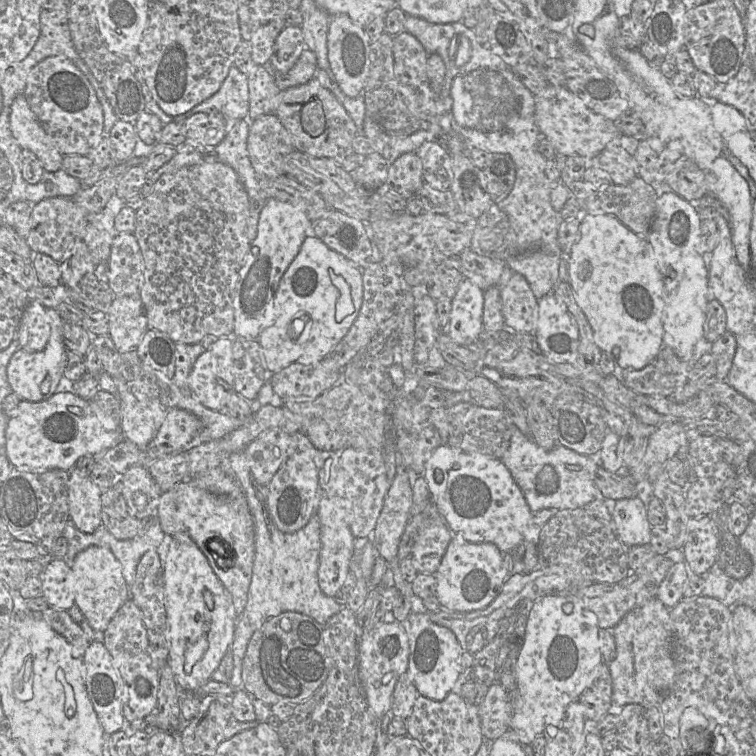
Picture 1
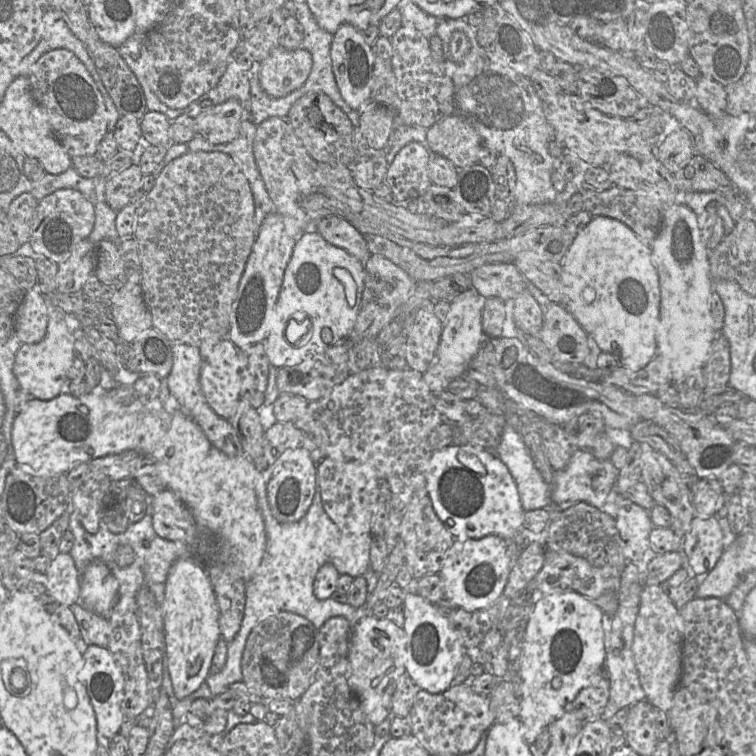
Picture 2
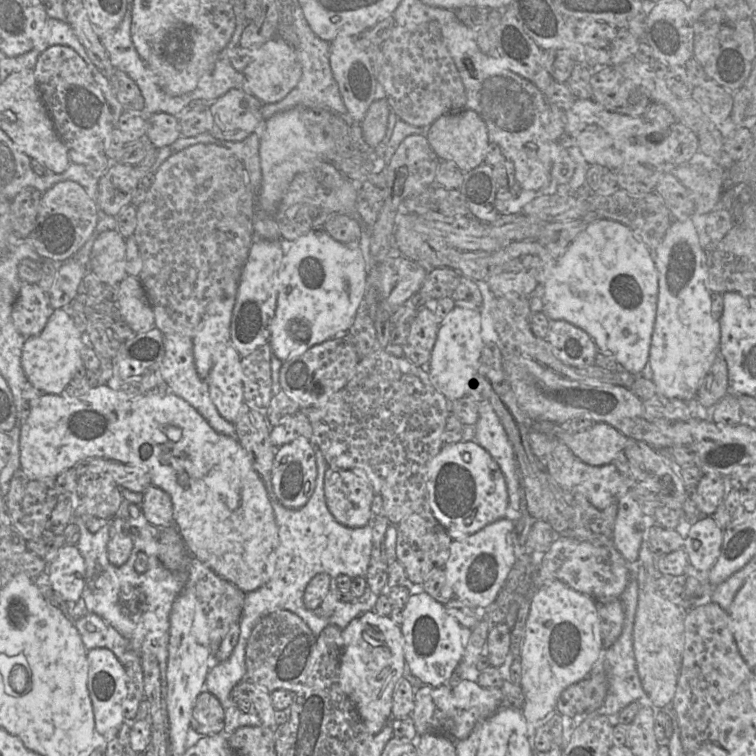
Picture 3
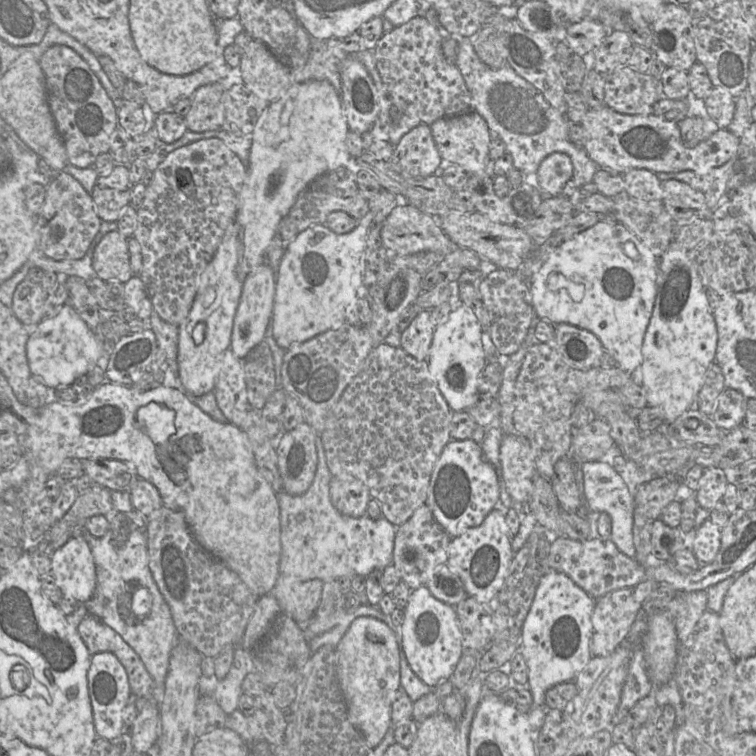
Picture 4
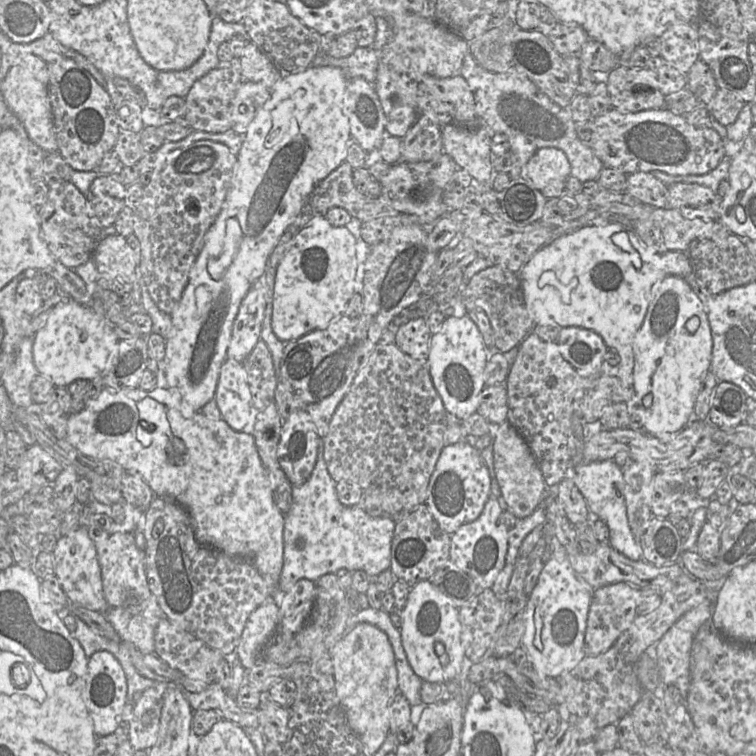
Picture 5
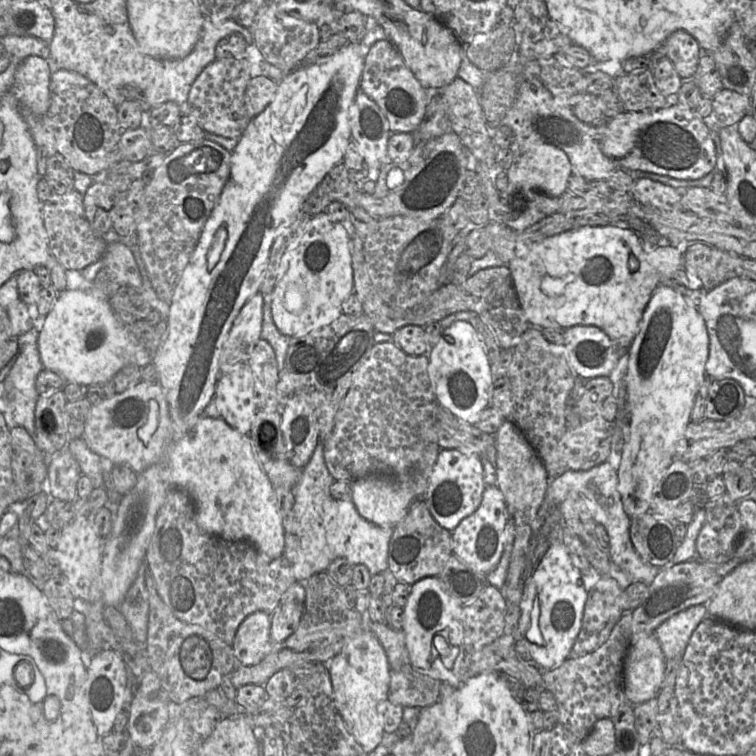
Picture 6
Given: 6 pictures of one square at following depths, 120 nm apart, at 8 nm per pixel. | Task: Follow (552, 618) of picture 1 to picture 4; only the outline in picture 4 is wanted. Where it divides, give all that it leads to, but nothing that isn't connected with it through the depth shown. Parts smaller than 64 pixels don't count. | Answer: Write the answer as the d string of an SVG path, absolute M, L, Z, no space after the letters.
M550 570L541 577L522 626L520 647L528 668L527 687L533 699L527 717L536 734L544 723L547 690L559 683L574 681L593 657L591 643L594 607L595 599L564 573Z

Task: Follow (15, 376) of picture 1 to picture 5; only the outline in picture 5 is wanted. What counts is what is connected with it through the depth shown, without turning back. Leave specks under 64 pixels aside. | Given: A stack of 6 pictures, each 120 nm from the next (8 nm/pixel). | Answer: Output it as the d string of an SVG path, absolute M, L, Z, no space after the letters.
M62 298L55 305L44 326L34 335L33 360L39 374L48 378L56 387L67 387L77 379L92 380L104 376L112 367L118 352L119 338L108 324L108 318L100 317L90 305L83 305L72 298Z

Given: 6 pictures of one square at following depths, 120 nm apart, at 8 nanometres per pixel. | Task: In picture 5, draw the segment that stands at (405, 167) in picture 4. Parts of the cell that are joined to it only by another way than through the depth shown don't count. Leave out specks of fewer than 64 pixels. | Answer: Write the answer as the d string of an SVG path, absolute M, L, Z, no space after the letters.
M420 112L401 143L401 161L426 162L437 158L443 152L442 125L432 121Z

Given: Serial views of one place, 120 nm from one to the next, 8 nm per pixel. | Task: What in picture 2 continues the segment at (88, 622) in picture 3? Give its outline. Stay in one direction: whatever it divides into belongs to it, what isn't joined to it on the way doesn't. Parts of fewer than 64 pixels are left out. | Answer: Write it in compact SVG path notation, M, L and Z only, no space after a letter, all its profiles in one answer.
M76 603L70 608L79 625L81 639L85 645L107 647L110 637L108 618L86 609L81 603Z

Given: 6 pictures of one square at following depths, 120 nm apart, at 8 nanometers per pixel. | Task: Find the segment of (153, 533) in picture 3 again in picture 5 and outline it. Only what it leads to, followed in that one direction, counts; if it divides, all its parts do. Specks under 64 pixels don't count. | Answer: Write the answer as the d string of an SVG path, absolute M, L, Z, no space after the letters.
M114 532L107 540L94 543L107 602L107 621L124 643L133 644L142 653L155 654L155 630L165 615L149 588L145 551L137 547L134 533L130 532Z

